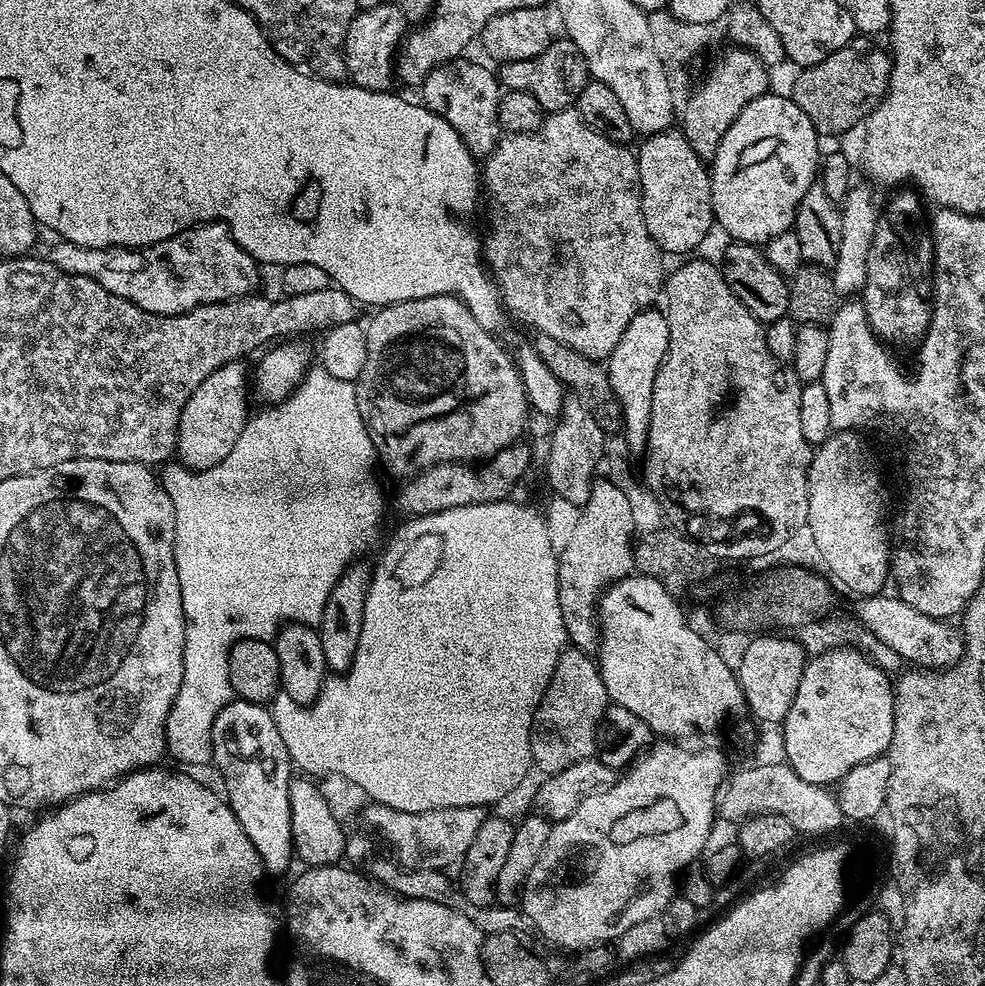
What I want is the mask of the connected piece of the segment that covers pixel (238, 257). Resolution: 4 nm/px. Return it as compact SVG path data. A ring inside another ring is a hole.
M223 222L198 224L147 248L87 248L63 238L55 242L46 252L46 259L58 270L90 278L110 290L110 294L163 316L255 293L261 271L256 259L233 238Z

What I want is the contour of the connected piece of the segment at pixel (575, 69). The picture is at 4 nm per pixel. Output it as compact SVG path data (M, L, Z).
M556 38L546 46L546 50L542 50L542 54L534 58L501 63L498 68L498 79L507 91L534 94L545 113L549 113L572 108L576 95L588 85L590 73L578 46L574 46L574 42L567 38Z

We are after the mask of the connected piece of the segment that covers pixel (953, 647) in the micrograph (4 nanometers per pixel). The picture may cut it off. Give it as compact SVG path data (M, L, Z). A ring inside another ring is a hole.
M877 594L857 599L855 619L878 642L886 642L890 650L895 650L909 665L920 670L943 670L959 660L964 652L962 632L959 627L951 628L947 619L936 619L914 610L899 595Z

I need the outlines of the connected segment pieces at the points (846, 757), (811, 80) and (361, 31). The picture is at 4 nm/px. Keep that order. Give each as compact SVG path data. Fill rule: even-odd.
M827 648L824 652L817 652L804 665L804 673L802 674L802 682L798 682L798 694L794 694L794 706L790 706L790 714L786 714L784 719L784 741L782 750L786 755L786 762L794 770L794 774L798 774L798 778L806 778L806 782L814 782L825 786L835 785L843 780L844 775L850 770L854 770L854 766L858 766L862 762L870 762L874 758L885 755L890 746L890 738L894 734L894 684L890 679L889 673L883 672L869 656L865 656L863 652L859 652L857 648Z
M863 34L853 36L842 50L834 50L830 58L822 58L809 68L795 74L790 98L810 118L814 130L821 137L840 136L855 124L863 125L868 115L878 107L880 99L888 92L888 79L892 77L892 58L876 45L875 39Z
M382 2L378 6L360 8L346 30L344 61L348 71L347 79L358 88L371 92L387 92L394 84L394 65L398 60L398 49L409 31L410 21L400 9L399 3Z

